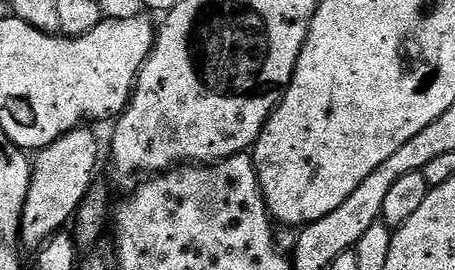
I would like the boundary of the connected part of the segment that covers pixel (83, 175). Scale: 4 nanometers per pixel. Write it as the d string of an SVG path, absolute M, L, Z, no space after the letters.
M78 128L59 136L59 140L36 151L32 159L27 200L23 204L21 213L21 237L19 239L20 245L26 251L27 249L30 252L40 250L54 234L64 231L68 227L65 225L68 222L70 225L76 219L77 211L80 210L83 200L89 195L90 190L94 189L93 177L97 174L97 138L91 131L85 129L89 128Z

